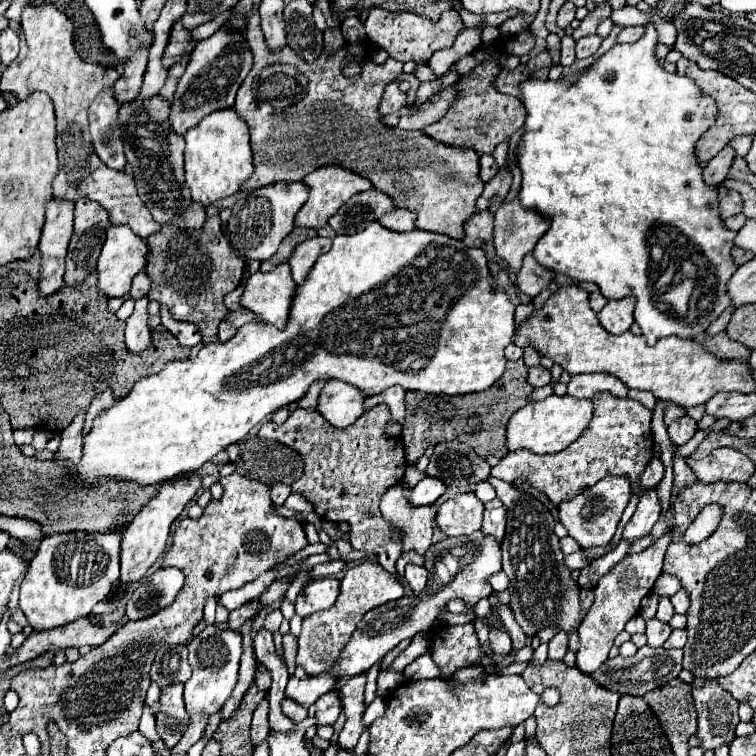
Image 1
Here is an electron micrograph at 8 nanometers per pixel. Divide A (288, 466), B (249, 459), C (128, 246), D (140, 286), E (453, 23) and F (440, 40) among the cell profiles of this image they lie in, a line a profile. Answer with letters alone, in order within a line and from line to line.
A B
C
D
E F

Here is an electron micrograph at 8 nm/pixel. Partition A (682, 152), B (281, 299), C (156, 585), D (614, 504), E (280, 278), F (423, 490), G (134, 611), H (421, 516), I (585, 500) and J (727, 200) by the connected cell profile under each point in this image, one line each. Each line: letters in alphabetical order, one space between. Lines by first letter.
A
B E
C G
D I
F
H
J

